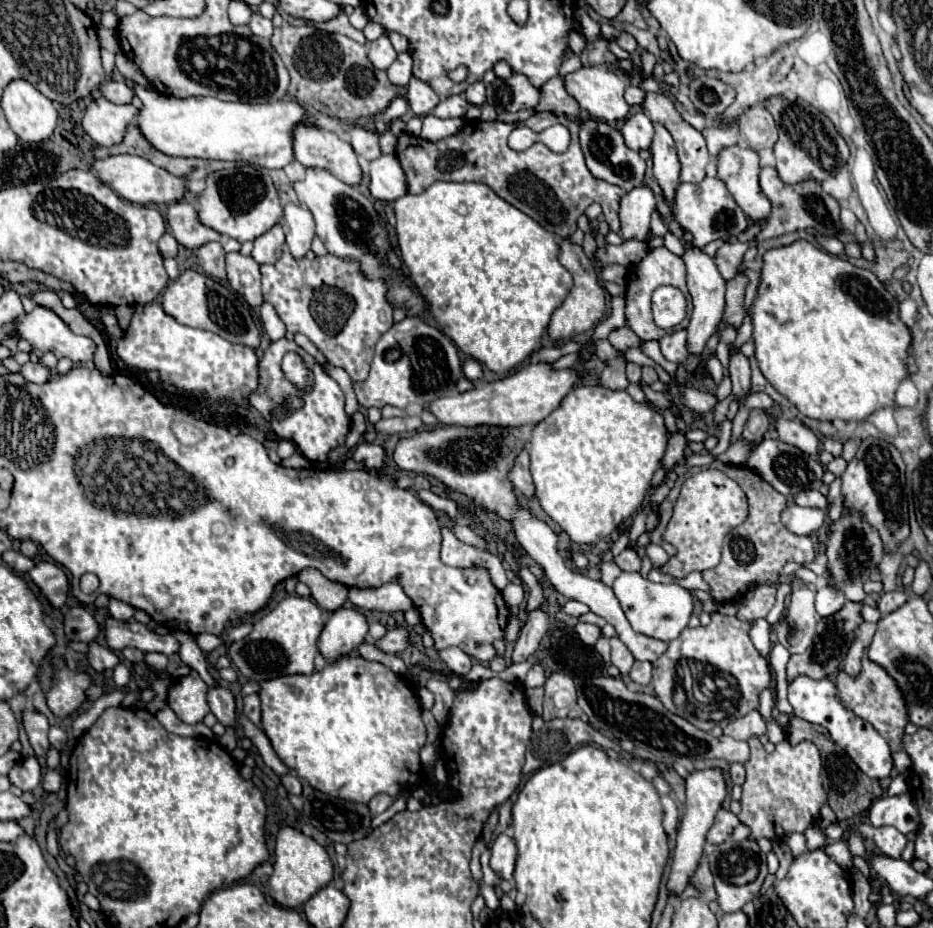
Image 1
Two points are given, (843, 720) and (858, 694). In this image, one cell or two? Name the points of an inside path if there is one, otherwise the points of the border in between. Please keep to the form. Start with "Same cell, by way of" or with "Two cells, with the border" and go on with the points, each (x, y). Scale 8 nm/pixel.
Two cells, with the border (833, 679), (836, 684), (836, 697), (842, 702), (842, 705), (848, 711), (855, 713), (860, 719), (870, 723), (888, 742), (892, 753)

